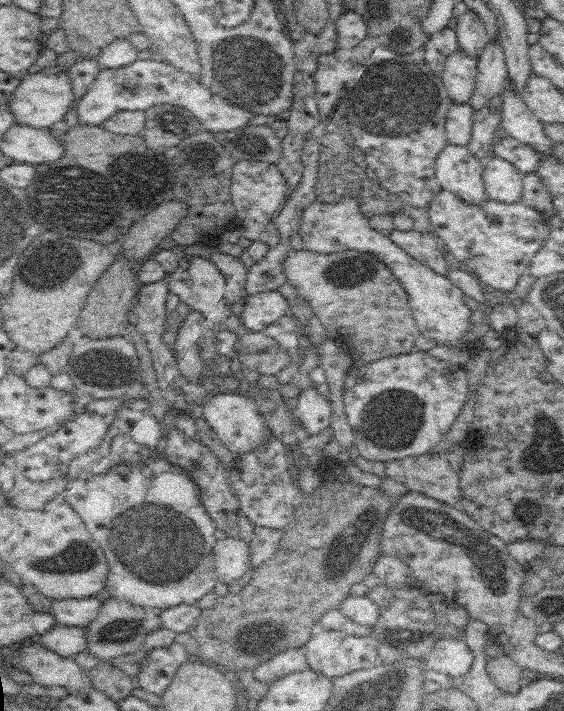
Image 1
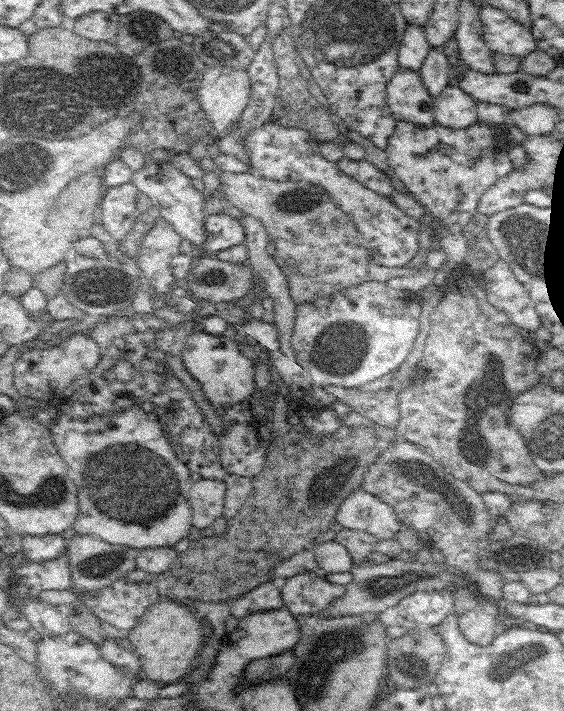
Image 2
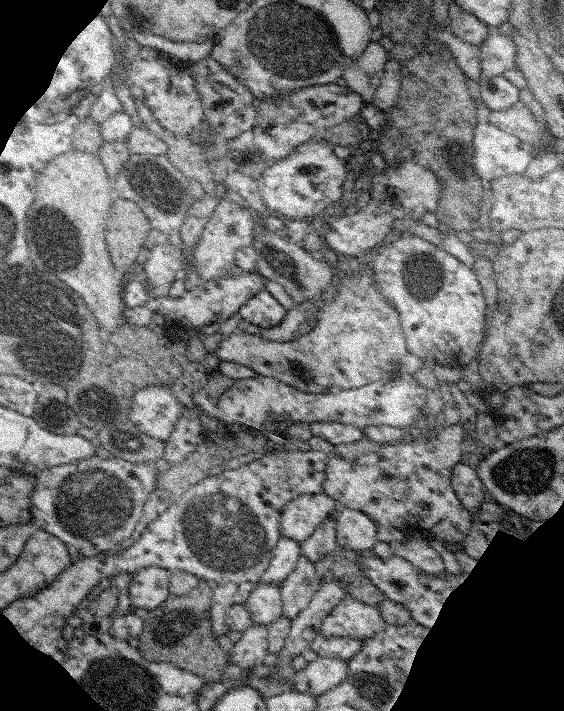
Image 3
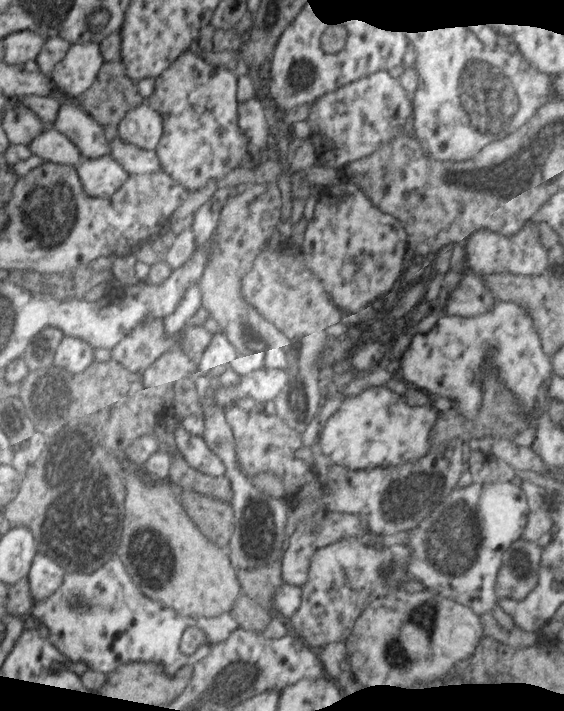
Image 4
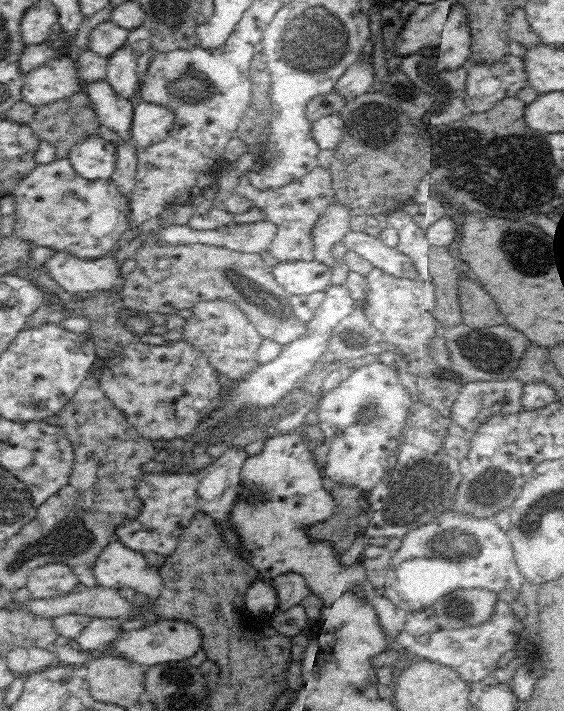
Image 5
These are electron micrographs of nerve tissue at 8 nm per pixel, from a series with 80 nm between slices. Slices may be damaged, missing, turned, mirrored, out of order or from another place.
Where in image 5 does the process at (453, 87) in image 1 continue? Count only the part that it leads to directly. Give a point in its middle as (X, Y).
(106, 39)

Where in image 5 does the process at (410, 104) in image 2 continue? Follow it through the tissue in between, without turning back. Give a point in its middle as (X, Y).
(151, 123)

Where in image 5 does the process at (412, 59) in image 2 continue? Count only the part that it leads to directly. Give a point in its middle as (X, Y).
(121, 68)

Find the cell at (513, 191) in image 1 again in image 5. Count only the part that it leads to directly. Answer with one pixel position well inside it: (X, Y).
(93, 158)

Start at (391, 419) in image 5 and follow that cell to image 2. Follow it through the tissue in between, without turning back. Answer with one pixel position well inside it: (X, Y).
(226, 377)

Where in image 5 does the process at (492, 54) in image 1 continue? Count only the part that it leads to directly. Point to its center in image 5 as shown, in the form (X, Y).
(113, 112)

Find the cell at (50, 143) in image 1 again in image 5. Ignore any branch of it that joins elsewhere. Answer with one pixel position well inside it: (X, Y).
(556, 111)

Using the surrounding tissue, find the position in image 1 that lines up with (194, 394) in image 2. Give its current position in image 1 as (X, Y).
(215, 452)

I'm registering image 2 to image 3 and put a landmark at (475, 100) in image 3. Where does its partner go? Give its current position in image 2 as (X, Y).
(312, 537)

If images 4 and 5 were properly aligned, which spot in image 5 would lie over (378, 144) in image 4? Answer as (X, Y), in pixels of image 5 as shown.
(60, 396)

